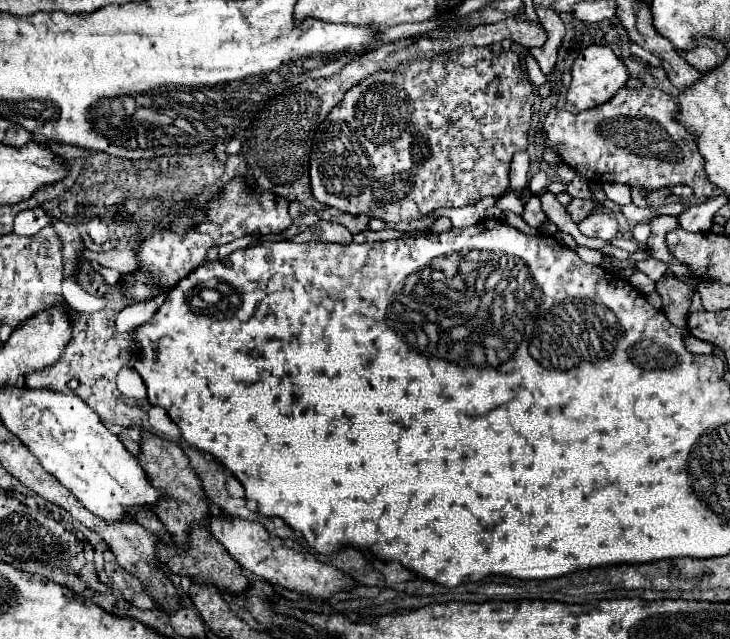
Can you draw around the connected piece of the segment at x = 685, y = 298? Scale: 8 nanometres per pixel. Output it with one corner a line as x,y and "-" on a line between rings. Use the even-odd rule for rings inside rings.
666,275
660,281
656,281
656,291
660,293
664,301
664,313
666,317
678,325
686,327
688,319
688,309
690,309
690,299
694,295
694,289
688,287
684,281
680,281
674,275

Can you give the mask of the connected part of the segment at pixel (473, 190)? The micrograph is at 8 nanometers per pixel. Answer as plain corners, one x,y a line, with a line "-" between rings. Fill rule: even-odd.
474,47
474,49
456,49
444,55
438,55
434,59
424,59
424,61
410,61
396,71
378,71
358,83
354,89
350,89
344,99
330,111
330,115
324,119
324,123
318,127
316,137
314,137
314,147
310,155
310,179
312,179
312,193
316,201
336,207
344,213
350,215
366,215
366,217
376,217
382,219
384,223
402,223
402,221
412,221
420,219
424,215
434,213
440,207
466,207
478,203
482,197
494,195
502,197
508,191
510,185
510,161
514,153
526,151
528,145
528,129
530,129
530,119
532,119
532,103
534,103
534,93
532,85
522,71
522,63
514,51
502,51
500,55
492,53
490,47

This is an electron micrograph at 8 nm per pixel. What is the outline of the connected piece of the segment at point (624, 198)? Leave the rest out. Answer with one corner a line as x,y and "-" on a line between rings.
606,183
602,185
606,197
618,205
626,205
626,203
632,203
632,197
630,197
630,187
622,185
622,183

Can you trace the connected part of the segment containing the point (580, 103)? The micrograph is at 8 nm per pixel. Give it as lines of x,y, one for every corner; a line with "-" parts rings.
588,47
584,49
578,59
574,61
572,67
572,83
568,87
568,95
566,95
566,111
584,111
596,105
606,103
608,99
612,99
628,81
628,69
626,65
608,49
608,47

